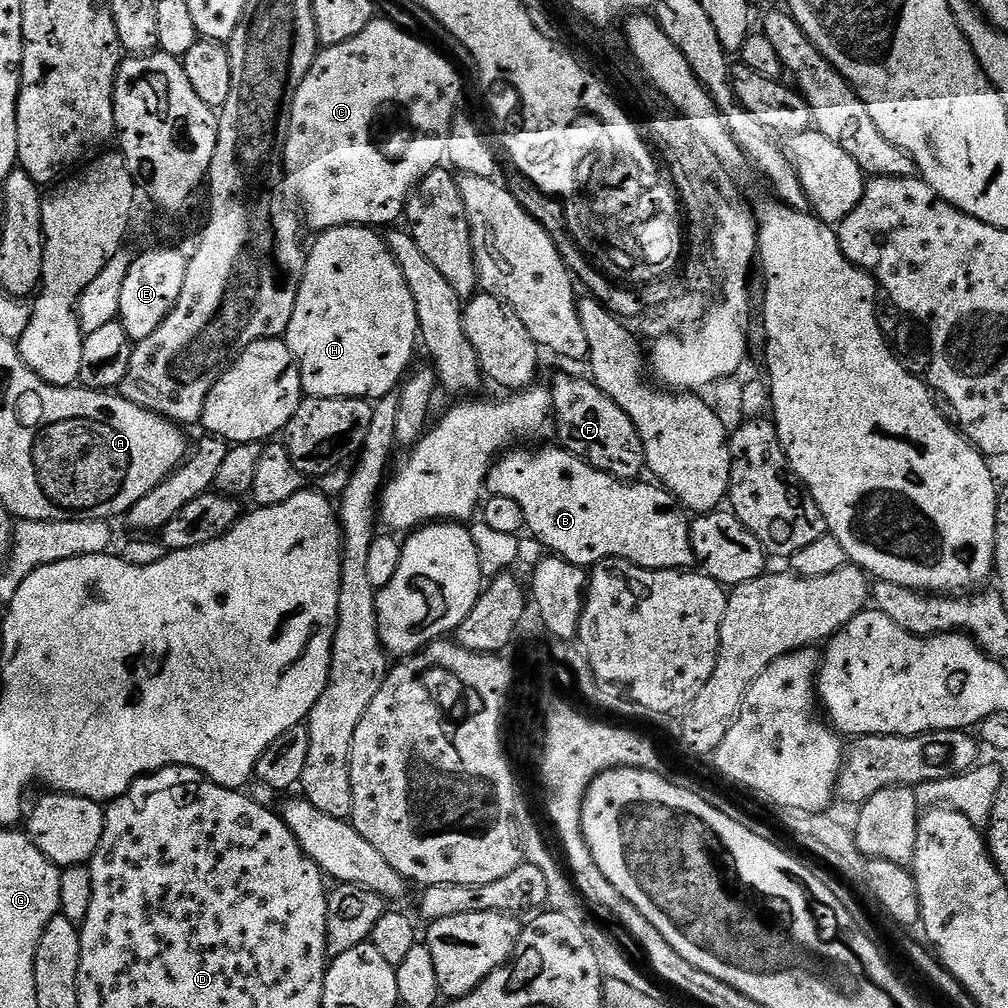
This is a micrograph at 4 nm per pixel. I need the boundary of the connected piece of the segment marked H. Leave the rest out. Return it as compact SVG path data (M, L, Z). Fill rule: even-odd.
M349 226L347 228L326 228L319 233L320 236L313 242L302 264L302 275L298 281L298 298L294 302L294 314L286 333L288 348L296 359L300 368L301 386L309 397L321 400L366 400L375 402L385 396L393 395L397 390L396 383L405 379L404 371L412 360L412 351L418 348L418 333L420 323L416 313L416 303L410 294L410 286L406 286L406 278L398 266L396 259L387 246L385 237L379 236L379 231L368 226Z

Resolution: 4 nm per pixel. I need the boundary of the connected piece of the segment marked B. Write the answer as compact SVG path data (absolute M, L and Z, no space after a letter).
M555 447L540 448L536 453L513 451L501 455L488 471L486 485L491 495L510 498L522 506L527 531L532 531L537 542L548 548L544 550L581 566L595 566L601 560L628 560L639 568L688 570L696 564L696 555L692 552L690 542L689 517L667 488L645 482L619 480L590 466L567 448Z

